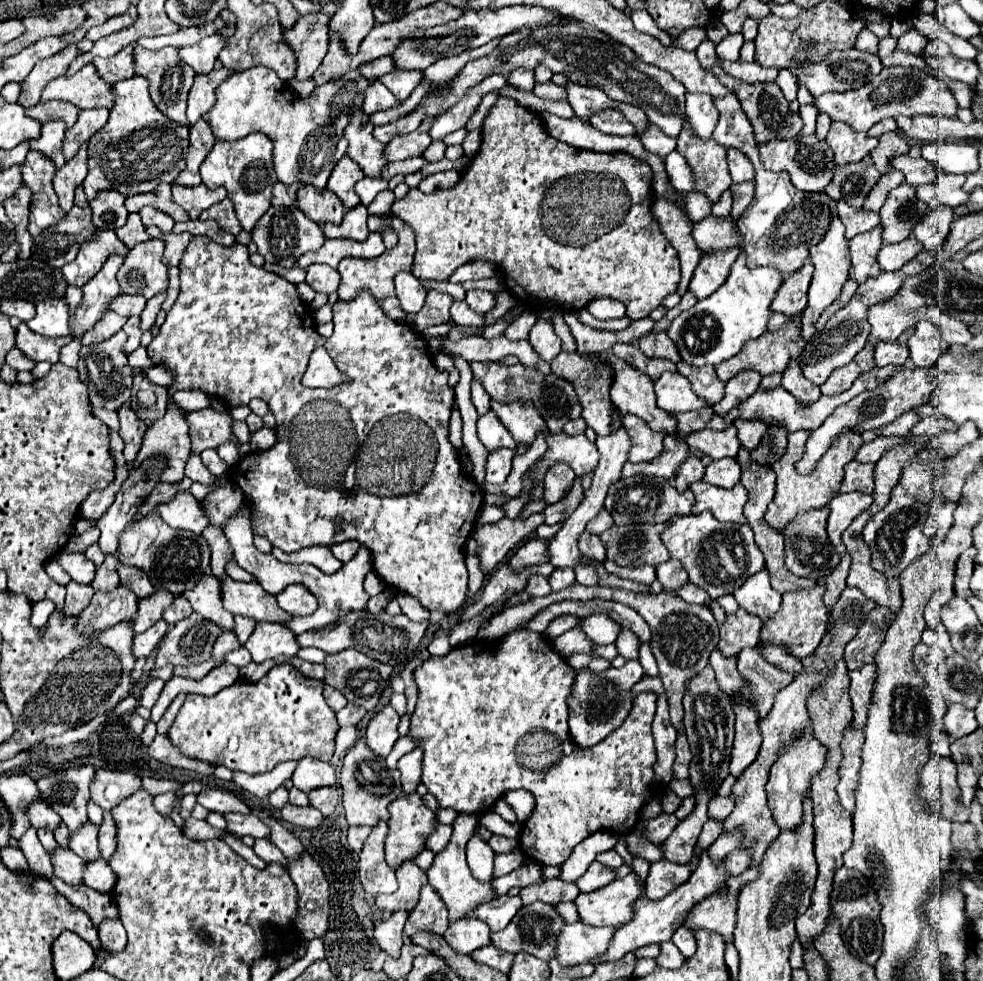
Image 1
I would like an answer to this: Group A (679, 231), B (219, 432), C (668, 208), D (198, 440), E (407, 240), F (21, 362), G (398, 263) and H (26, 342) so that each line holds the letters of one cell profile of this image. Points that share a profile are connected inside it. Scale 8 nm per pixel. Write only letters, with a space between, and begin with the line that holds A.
A C
B D
E G
F
H

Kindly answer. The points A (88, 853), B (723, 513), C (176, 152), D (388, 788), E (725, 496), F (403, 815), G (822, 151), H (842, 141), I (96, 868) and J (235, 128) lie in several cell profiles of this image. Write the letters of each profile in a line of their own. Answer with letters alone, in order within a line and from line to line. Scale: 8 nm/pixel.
A
B E
C
D
F
G
H
I
J

